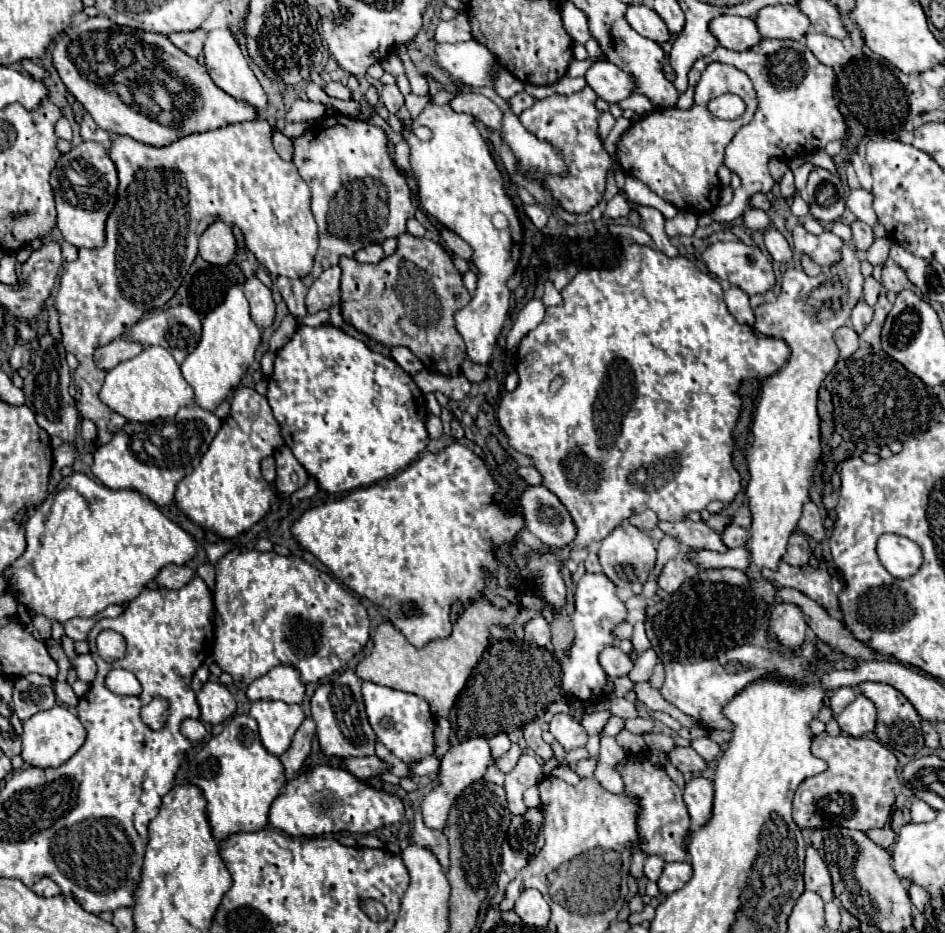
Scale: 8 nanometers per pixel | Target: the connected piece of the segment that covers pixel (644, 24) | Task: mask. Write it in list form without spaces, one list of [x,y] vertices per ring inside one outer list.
[[[630,5],[628,11],[626,11],[626,19],[628,19],[628,23],[630,23],[630,27],[634,31],[638,31],[640,35],[644,35],[644,37],[648,37],[648,39],[652,39],[656,43],[664,43],[664,41],[670,39],[666,23],[650,7]]]

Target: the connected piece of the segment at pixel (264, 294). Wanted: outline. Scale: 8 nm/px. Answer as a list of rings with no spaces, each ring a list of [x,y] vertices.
[[[248,277],[242,285],[244,295],[250,301],[250,311],[252,311],[252,319],[256,321],[258,327],[266,329],[272,325],[274,321],[274,299],[272,299],[272,291],[258,279],[258,277]]]

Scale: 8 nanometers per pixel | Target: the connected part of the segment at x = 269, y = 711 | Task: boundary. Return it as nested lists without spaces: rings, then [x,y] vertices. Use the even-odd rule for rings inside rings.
[[[254,701],[250,707],[250,717],[256,719],[260,727],[260,739],[272,755],[282,755],[304,721],[304,711],[300,705],[286,705],[282,701]]]

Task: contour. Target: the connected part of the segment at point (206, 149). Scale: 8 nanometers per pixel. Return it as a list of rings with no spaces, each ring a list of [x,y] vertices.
[[[254,119],[206,133],[194,133],[168,147],[152,147],[132,137],[118,135],[108,153],[116,163],[120,185],[116,207],[106,223],[106,245],[100,249],[78,249],[76,261],[64,261],[60,289],[54,299],[64,347],[80,361],[74,371],[74,381],[80,389],[76,409],[82,417],[96,423],[100,445],[106,445],[112,439],[108,429],[112,409],[98,397],[106,371],[96,367],[94,351],[122,337],[128,331],[128,325],[140,321],[146,311],[158,309],[172,299],[198,255],[198,237],[216,221],[216,217],[242,229],[246,247],[262,261],[272,277],[304,277],[312,271],[312,261],[318,249],[318,229],[310,211],[310,189],[294,163],[280,159],[274,151],[268,121]]]

